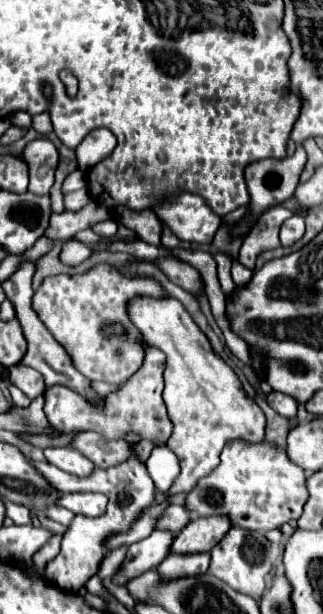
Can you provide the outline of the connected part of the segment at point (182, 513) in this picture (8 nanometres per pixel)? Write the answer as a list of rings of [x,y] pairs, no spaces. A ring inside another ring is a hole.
[[[171,505],[161,515],[161,519],[157,523],[157,529],[169,529],[169,531],[179,533],[189,521],[191,521],[191,513],[185,505]]]

